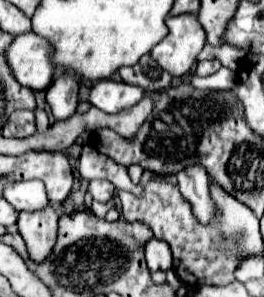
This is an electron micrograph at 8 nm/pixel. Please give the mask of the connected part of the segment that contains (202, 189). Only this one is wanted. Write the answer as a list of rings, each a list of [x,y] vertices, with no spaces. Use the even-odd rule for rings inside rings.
[[[202,165],[186,167],[186,171],[178,171],[176,179],[178,179],[178,185],[180,185],[180,193],[190,201],[194,215],[202,223],[210,223],[210,219],[214,217],[216,205],[214,205],[214,201],[210,199],[210,193],[208,193],[210,177],[206,175],[206,169]]]

